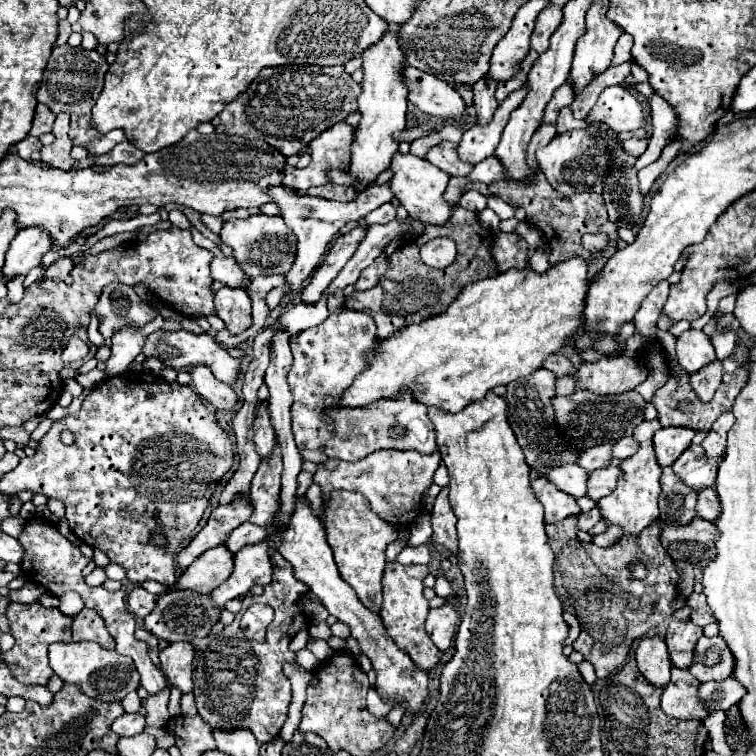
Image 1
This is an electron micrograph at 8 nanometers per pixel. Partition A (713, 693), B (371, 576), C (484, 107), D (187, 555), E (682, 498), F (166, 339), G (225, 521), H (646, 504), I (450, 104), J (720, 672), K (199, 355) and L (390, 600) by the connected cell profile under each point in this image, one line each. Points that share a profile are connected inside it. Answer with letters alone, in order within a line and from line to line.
A
B
C
D G
E
F K
H
I
J
L

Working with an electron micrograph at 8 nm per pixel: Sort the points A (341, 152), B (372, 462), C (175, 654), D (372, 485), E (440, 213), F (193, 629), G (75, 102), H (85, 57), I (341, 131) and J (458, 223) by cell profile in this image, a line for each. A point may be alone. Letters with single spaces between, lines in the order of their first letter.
A I
B D
C
E
F
G H
J

